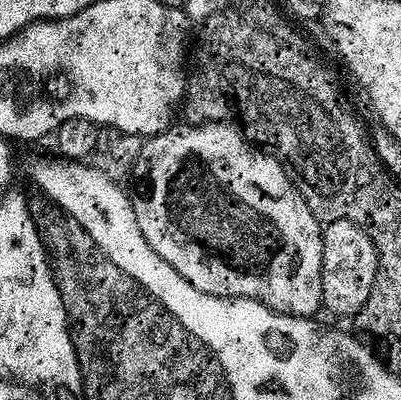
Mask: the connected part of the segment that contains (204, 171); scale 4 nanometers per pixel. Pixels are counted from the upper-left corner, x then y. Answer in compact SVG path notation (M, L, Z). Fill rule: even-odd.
M186 123L177 127L171 126L169 129L162 131L158 135L151 135L145 140L146 143L138 151L138 160L134 163L134 179L138 182L138 196L133 196L134 212L136 213L136 221L142 230L142 236L148 241L151 248L161 259L168 261L172 265L172 269L176 269L176 273L180 273L180 277L184 277L196 289L200 289L209 295L219 295L225 299L257 299L259 303L263 303L269 307L271 311L279 311L281 315L296 315L299 317L317 316L317 311L322 307L322 227L318 222L318 218L312 213L312 209L308 209L308 205L304 201L304 197L294 186L294 180L290 178L287 168L273 154L265 155L265 150L259 149L257 146L251 145L246 136L242 134L237 126L225 123Z

